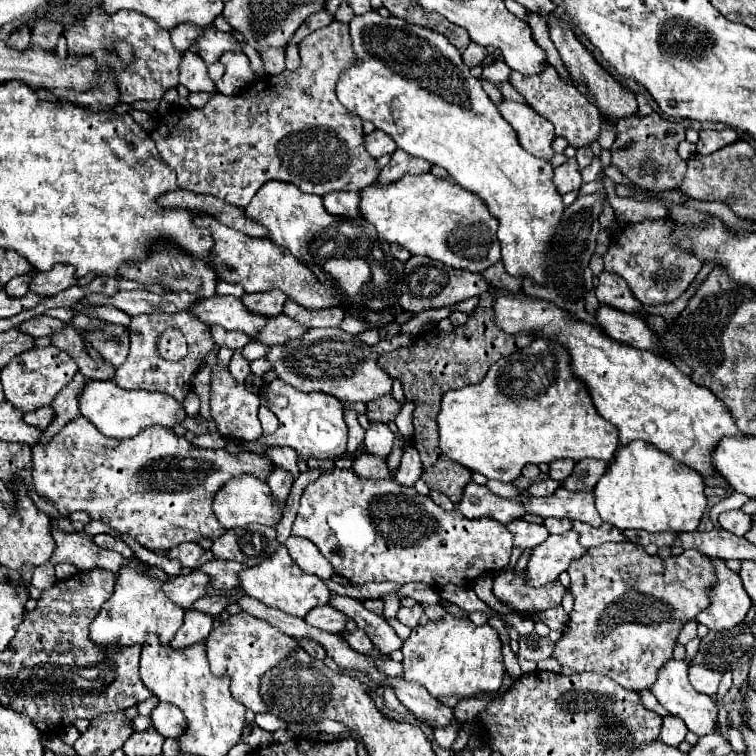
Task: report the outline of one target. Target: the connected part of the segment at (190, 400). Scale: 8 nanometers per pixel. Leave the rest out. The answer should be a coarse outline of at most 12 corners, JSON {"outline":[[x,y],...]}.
{"outline":[[194,392],[182,402],[186,414],[196,418],[200,414],[200,398]]}

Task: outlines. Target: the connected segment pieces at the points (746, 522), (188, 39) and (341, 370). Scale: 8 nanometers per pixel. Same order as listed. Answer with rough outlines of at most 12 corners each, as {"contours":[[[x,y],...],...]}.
{"contours":[[[742,510],[722,512],[720,526],[736,536],[744,536],[752,518]],[[176,26],[172,34],[174,48],[184,52],[202,34],[202,28]],[[342,328],[272,346],[302,392],[370,402],[392,390],[378,354]]]}

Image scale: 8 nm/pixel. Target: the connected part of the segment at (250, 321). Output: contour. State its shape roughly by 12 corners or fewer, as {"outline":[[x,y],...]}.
{"outline":[[232,296],[198,300],[190,314],[208,326],[254,336],[266,324]]}

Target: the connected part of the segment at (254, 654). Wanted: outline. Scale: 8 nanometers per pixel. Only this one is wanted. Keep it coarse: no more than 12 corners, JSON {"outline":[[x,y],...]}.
{"outline":[[248,612],[210,632],[206,656],[232,696],[266,712],[260,676],[296,646]]}

